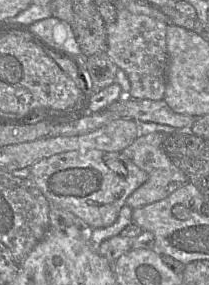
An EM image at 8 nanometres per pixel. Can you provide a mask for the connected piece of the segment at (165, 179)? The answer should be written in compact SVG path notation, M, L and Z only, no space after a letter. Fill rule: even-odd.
M154 132L137 137L122 153L148 174L147 181L137 188L126 200L132 208L139 208L160 201L187 183L184 172L169 159L163 148L163 141L167 134Z

